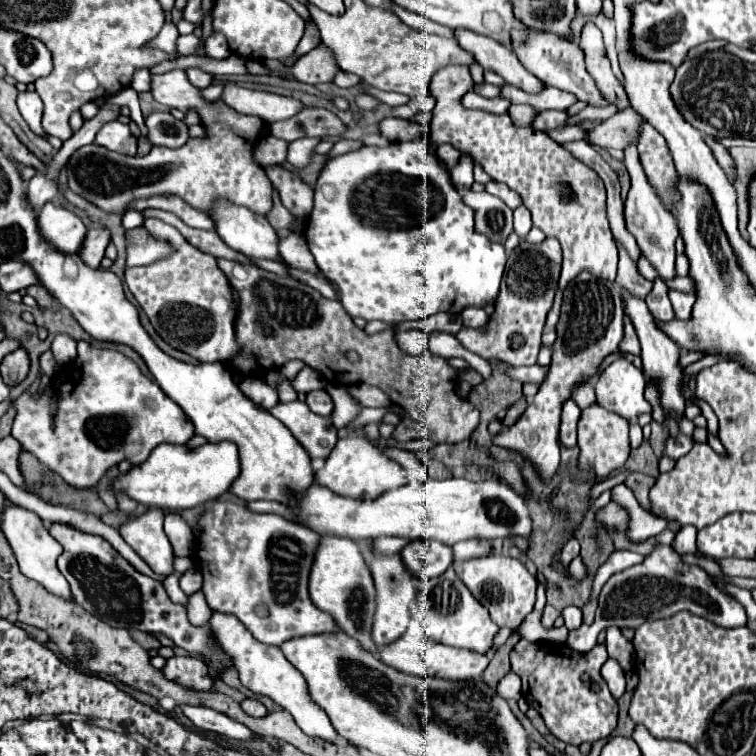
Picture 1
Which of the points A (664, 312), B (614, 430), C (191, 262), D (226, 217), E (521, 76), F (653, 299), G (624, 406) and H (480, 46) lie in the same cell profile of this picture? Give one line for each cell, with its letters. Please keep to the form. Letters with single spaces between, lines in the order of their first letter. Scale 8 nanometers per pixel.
A F
B
C
D
E H
G

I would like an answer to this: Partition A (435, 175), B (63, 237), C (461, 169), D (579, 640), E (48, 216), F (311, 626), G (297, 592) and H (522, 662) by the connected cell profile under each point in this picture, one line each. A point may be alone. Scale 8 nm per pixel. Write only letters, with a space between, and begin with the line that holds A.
A
B E
C
D
F G
H

